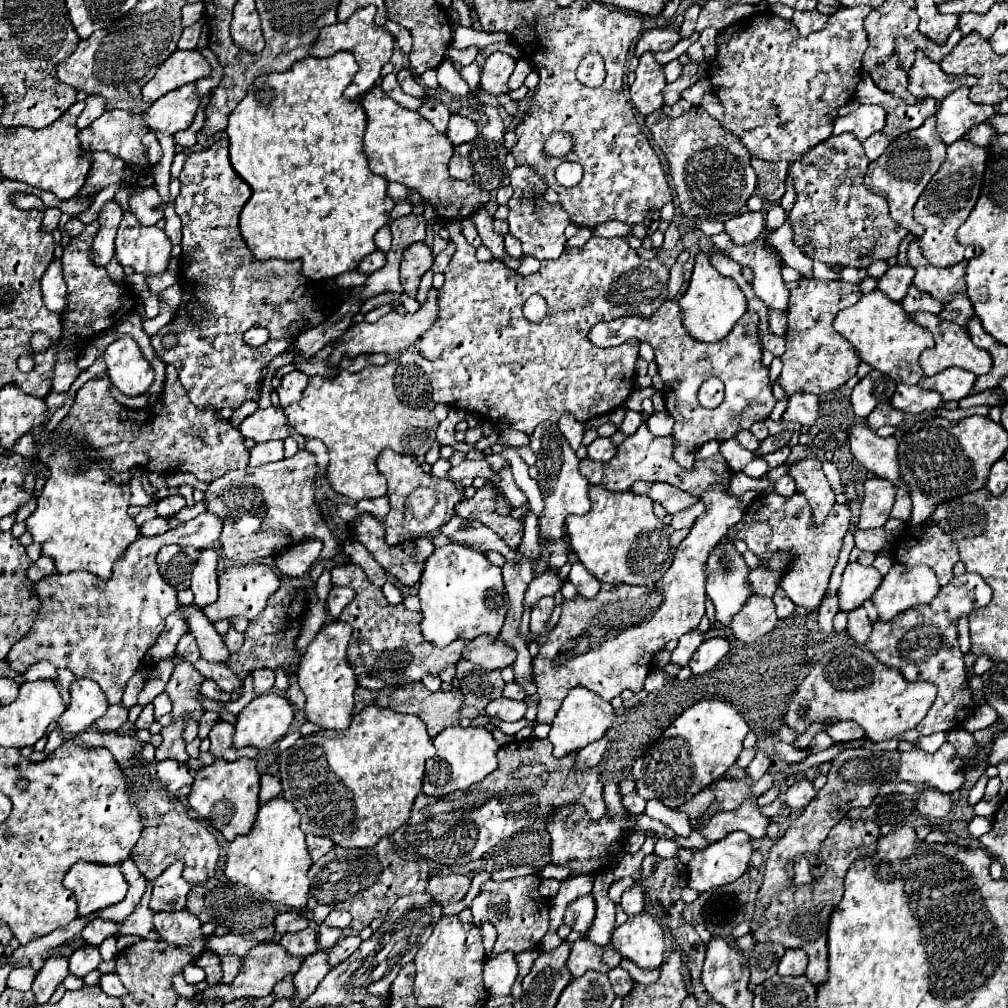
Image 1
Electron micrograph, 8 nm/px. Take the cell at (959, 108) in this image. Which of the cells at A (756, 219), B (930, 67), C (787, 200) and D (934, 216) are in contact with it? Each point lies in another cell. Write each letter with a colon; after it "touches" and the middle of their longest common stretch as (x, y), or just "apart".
A: apart
B: touches (955, 90)
C: apart
D: touches (954, 141)

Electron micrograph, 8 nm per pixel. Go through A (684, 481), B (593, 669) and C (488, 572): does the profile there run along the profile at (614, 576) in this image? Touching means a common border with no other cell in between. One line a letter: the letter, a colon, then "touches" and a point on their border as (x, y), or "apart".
A: touches (608, 489)
B: touches (673, 557)
C: apart

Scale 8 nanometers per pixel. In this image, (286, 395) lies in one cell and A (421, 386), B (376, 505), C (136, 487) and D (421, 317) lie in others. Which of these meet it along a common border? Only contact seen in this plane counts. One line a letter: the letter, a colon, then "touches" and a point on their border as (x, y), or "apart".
A: touches (301, 394)
B: apart
C: apart
D: touches (302, 371)

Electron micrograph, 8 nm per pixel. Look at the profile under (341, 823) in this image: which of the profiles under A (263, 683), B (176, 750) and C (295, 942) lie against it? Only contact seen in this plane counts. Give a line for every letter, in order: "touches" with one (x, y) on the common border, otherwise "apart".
A: apart
B: apart
C: apart

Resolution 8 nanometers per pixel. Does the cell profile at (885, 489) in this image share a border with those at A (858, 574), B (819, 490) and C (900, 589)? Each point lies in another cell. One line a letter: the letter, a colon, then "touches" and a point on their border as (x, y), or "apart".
A: apart
B: apart
C: apart

